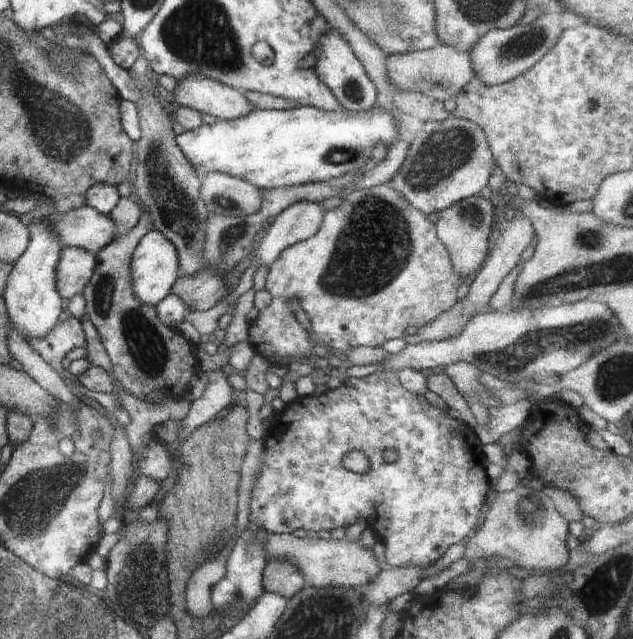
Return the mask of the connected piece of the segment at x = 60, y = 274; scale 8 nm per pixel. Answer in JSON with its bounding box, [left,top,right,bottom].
[55,247,96,300]

